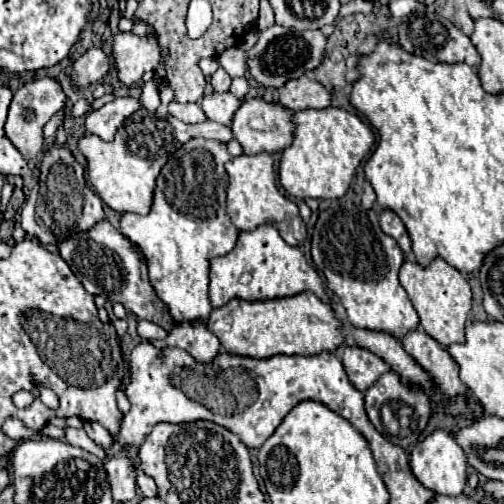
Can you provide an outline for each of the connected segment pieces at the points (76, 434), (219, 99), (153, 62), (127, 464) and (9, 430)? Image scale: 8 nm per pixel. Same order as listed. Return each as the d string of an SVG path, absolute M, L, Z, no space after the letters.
M65 426L63 430L65 430L65 438L67 438L67 442L69 442L69 444L79 446L79 448L83 448L83 450L87 450L87 452L95 454L95 456L99 456L101 460L105 458L103 448L101 448L101 446L97 446L97 444L95 444L87 434L85 434L85 430L83 430L83 428L69 428L69 426Z
M231 92L211 94L211 96L203 98L201 106L203 106L203 112L207 114L209 120L215 120L215 122L221 122L225 126L231 126L233 114L241 106L241 100L235 98Z
M121 32L113 40L113 52L119 80L125 86L137 84L145 72L153 72L159 64L159 44L155 36Z
M127 456L111 458L105 462L113 498L117 502L129 502L135 498L135 488L137 488L137 470L135 464Z
M9 418L9 420L3 424L3 432L5 432L9 438L15 438L15 440L31 440L31 438L39 438L37 432L25 428L23 422L17 422L17 420L13 420L13 418Z

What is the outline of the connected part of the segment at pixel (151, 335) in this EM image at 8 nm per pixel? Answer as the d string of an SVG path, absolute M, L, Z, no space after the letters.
M139 320L139 324L137 324L137 334L141 336L143 342L165 340L165 338L167 338L167 332L165 332L161 326L157 326L157 324L149 322L149 320Z

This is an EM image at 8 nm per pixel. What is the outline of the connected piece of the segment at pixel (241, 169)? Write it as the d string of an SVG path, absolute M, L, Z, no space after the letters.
M255 154L255 156L239 156L225 164L225 170L229 174L229 190L227 190L227 214L231 222L241 232L251 232L257 226L273 224L281 238L289 246L301 246L307 240L307 226L303 224L303 218L299 216L299 208L295 202L291 202L287 196L283 196L277 188L275 180L275 168L273 158L269 154Z

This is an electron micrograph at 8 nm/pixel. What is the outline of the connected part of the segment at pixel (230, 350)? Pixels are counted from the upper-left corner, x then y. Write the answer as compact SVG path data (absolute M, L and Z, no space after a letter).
M297 294L293 298L281 298L273 302L241 302L231 300L221 308L215 308L207 320L207 328L219 338L221 348L227 354L233 356L249 356L257 360L265 360L277 354L319 354L323 350L335 350L339 344L353 344L371 350L385 362L389 362L391 370L401 374L403 380L409 380L413 384L419 384L423 388L431 388L431 380L425 370L421 370L413 358L409 358L393 336L371 332L371 330L359 330L359 328L347 328L343 322L335 316L329 304L323 304L315 294Z

